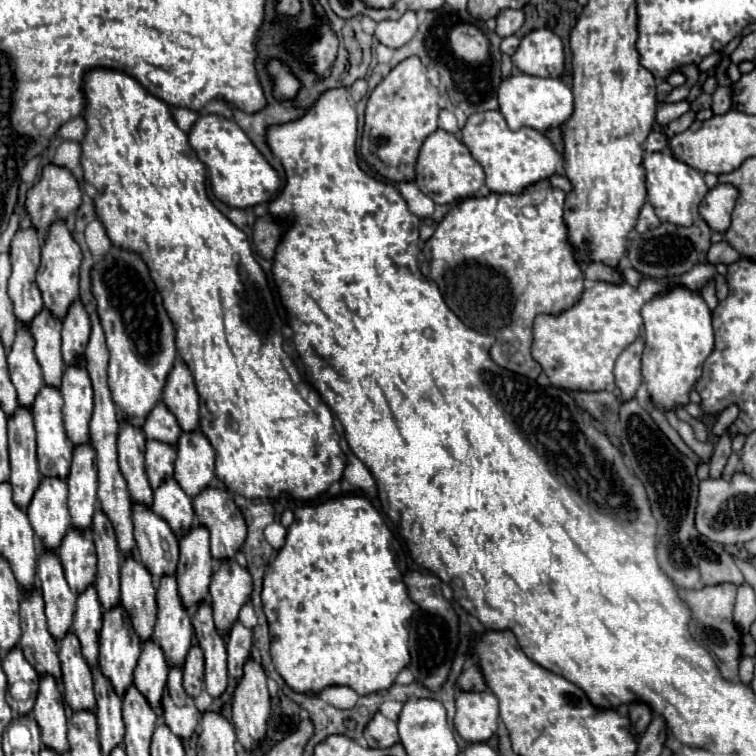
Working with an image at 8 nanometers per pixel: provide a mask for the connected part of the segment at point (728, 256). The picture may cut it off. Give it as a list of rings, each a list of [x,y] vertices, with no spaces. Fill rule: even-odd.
[[[720,241],[720,243],[714,243],[708,251],[708,261],[712,265],[718,265],[718,263],[724,263],[724,265],[730,265],[730,263],[736,263],[740,259],[740,255],[732,249],[732,245],[728,241]]]

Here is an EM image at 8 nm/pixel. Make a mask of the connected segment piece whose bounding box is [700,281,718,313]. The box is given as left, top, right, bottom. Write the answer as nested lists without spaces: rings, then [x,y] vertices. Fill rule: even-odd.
[[[710,281],[710,283],[700,291],[700,295],[702,295],[702,299],[706,301],[706,305],[710,307],[710,311],[714,313],[716,305],[718,305],[718,299],[716,299],[716,293],[714,293],[714,281]]]

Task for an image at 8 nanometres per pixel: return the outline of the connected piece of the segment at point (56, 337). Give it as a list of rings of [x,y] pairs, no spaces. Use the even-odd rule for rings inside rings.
[[[42,309],[30,323],[30,335],[34,337],[34,353],[42,367],[44,383],[52,387],[60,387],[66,369],[60,353],[60,331],[62,321],[54,319],[46,309]]]

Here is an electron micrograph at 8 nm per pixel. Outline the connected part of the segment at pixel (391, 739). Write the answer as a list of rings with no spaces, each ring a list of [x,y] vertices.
[[[382,713],[374,715],[374,719],[364,729],[364,737],[370,749],[388,749],[400,741],[396,723],[386,719]]]

